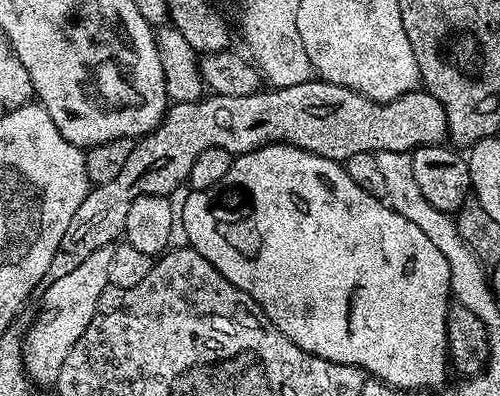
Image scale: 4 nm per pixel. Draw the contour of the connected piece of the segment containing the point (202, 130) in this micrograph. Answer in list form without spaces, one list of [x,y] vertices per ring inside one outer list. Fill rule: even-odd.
[[[322,80],[279,89],[263,88],[245,96],[208,93],[195,102],[168,105],[159,127],[132,145],[121,172],[109,184],[88,189],[81,208],[73,212],[73,220],[65,228],[59,249],[71,260],[78,260],[89,256],[89,252],[97,252],[97,248],[111,246],[122,235],[125,212],[129,212],[132,200],[143,194],[170,196],[186,183],[193,160],[205,148],[225,148],[225,152],[238,156],[262,146],[282,144],[343,164],[357,152],[376,155],[388,150],[405,154],[419,146],[438,146],[447,141],[445,108],[422,88],[388,102],[369,100],[341,84]]]

